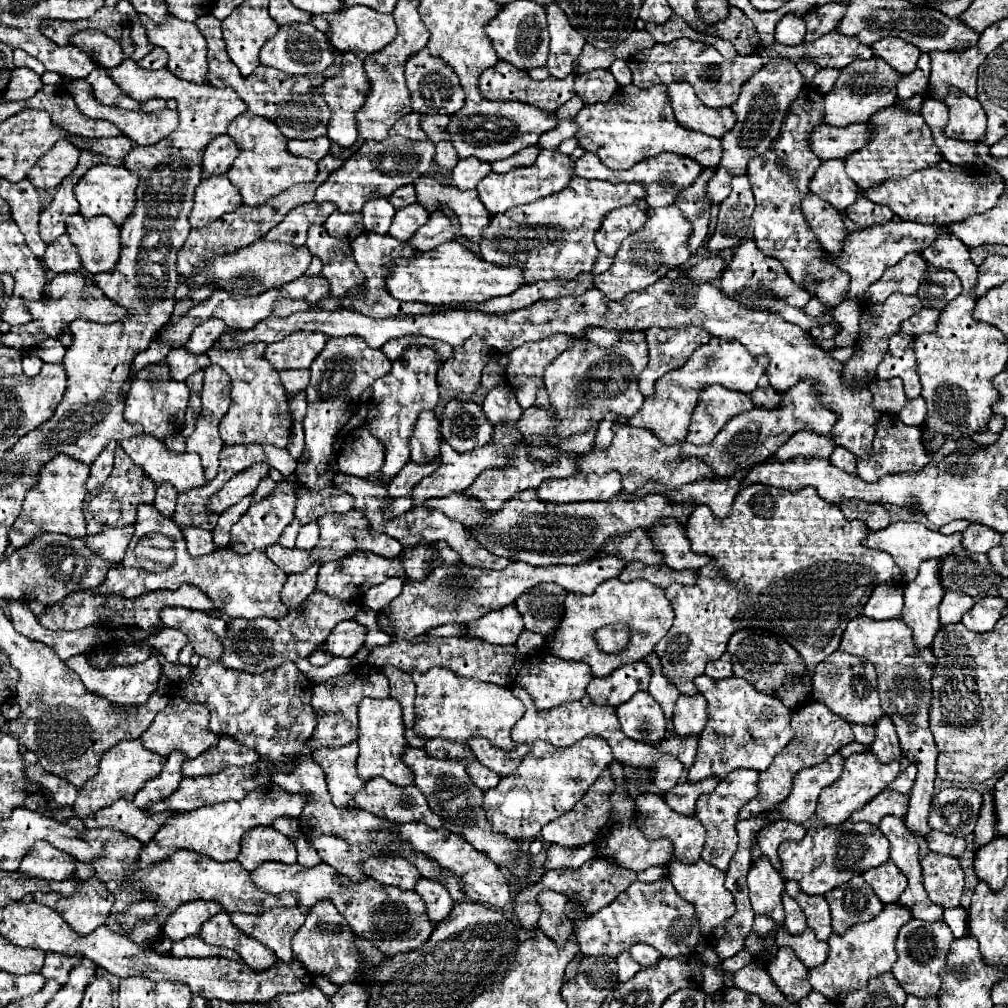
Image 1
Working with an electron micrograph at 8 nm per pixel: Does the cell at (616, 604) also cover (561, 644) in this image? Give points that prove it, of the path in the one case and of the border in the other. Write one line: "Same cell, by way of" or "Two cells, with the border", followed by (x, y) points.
Same cell, by way of (588, 620)

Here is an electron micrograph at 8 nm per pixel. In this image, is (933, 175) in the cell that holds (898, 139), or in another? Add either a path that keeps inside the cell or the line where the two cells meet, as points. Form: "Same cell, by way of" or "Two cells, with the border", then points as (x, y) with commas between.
Two cells, with the border (858, 187), (868, 189), (890, 178), (909, 176), (916, 170), (923, 170), (928, 168), (928, 166), (937, 164), (937, 161), (940, 161), (943, 157)

